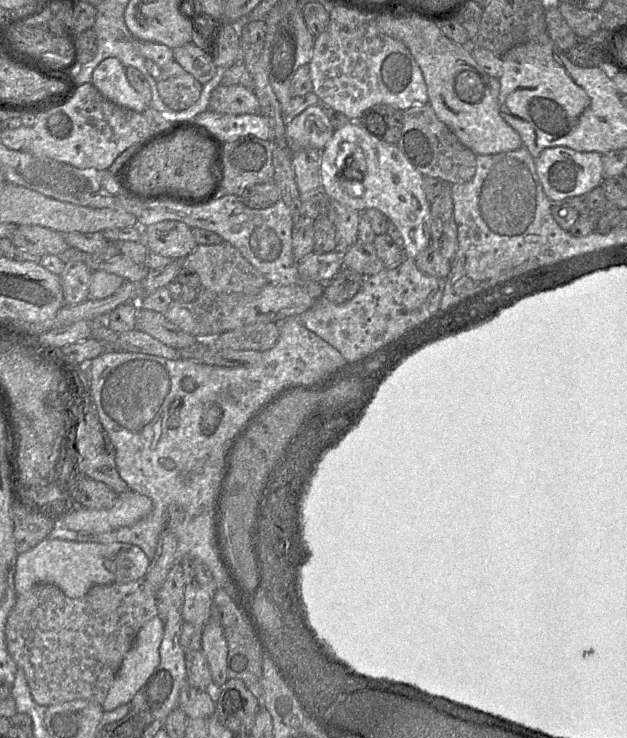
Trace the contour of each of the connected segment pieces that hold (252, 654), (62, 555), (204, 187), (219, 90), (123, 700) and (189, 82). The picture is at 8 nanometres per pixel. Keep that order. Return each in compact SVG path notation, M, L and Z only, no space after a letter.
M217 589L213 597L213 606L219 612L220 621L227 641L227 677L228 679L239 679L252 691L258 702L261 697L261 645L256 634L242 616L235 602L230 599L223 589Z
M46 538L31 550L17 555L14 564L13 587L17 597L41 583L57 586L67 597L82 598L95 585L128 583L146 577L150 560L144 551L127 543L99 544Z
M184 130L143 151L132 164L128 179L132 189L142 193L170 189L184 195L203 195L215 186L219 174L217 146L197 132Z
M218 85L211 94L208 109L220 114L261 114L253 90L242 85Z
M157 615L138 631L133 645L125 655L102 704L104 711L110 711L129 703L145 682L153 675L153 672L160 663L159 648L164 635L163 627L164 622Z
M175 60L161 69L156 81L163 103L174 111L183 111L192 106L199 99L203 87Z

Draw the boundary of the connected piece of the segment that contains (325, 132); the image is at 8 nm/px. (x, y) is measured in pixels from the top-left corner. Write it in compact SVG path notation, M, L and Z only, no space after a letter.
M321 103L306 108L286 122L285 134L291 152L300 149L323 150L335 129Z

